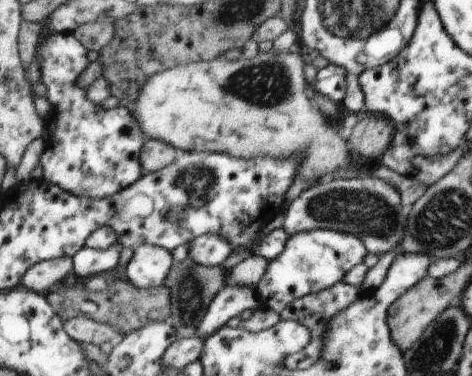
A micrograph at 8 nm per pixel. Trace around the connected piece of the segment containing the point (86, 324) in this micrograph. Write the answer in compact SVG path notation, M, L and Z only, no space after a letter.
M87 315L69 319L66 331L71 339L98 347L107 341L119 341L121 335L119 329L114 332L114 328L111 325L97 323Z

